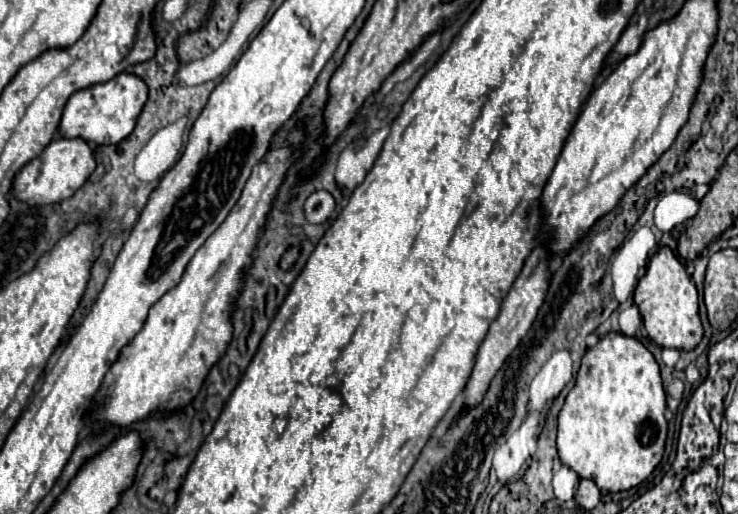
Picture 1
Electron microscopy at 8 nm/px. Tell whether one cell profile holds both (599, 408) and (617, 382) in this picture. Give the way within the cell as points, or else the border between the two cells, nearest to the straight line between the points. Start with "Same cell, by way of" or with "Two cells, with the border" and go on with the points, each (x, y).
Same cell, by way of (616, 400)

